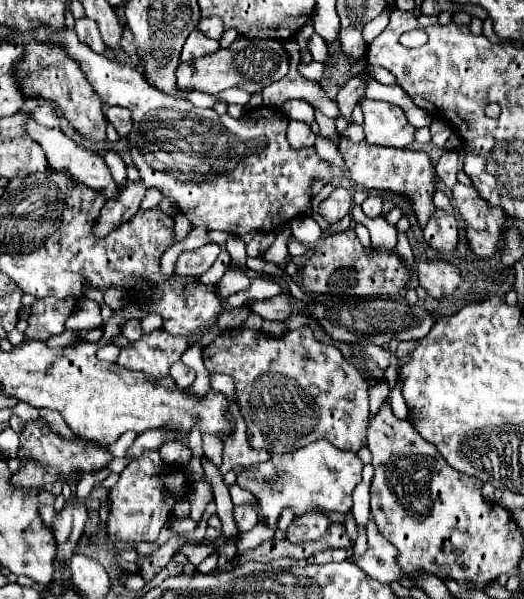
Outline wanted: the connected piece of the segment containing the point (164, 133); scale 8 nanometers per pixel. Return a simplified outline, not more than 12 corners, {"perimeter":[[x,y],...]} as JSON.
{"perimeter":[[62,47],[106,105],[130,109],[140,179],[194,233],[276,231],[331,167],[290,147],[288,117],[240,119],[154,91],[134,65]]}

